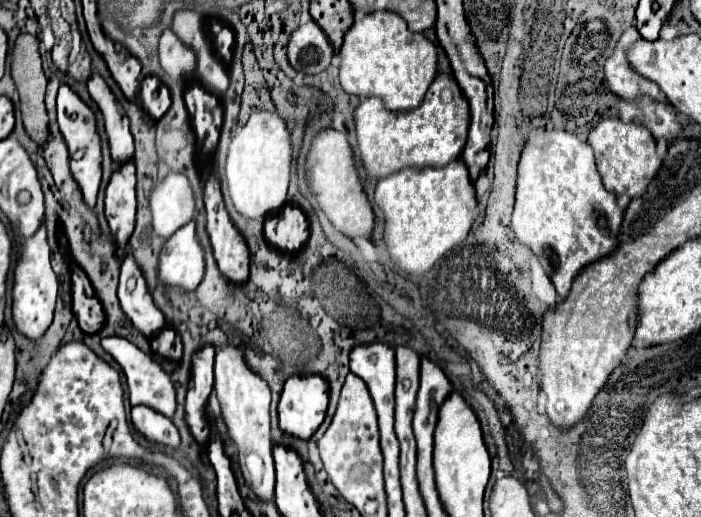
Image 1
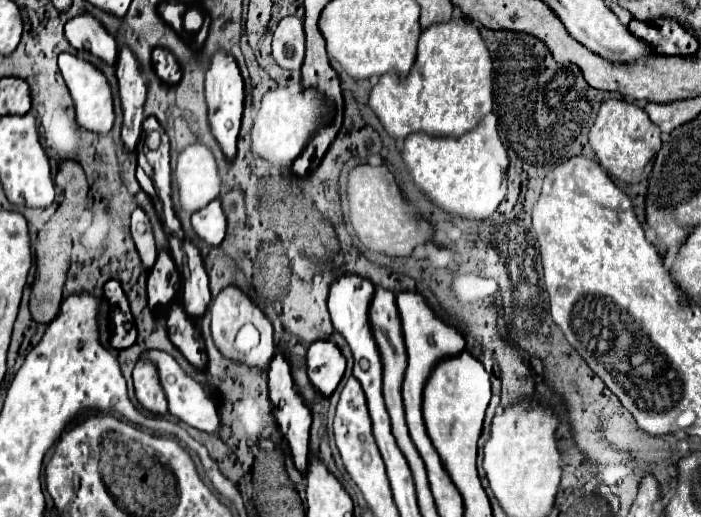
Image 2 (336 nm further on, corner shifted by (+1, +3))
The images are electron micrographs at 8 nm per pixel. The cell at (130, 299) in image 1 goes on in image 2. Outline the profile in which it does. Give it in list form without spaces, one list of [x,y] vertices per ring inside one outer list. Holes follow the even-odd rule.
[[[137,208],[131,214],[131,236],[133,236],[135,248],[139,252],[141,264],[145,266],[145,270],[151,270],[155,264],[155,258],[157,258],[157,248],[155,248],[155,238],[153,238],[149,218],[145,216],[145,212],[141,208]]]

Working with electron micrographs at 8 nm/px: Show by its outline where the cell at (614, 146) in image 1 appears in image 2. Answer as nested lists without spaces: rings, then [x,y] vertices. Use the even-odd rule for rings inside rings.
[[[607,100],[601,104],[595,124],[589,130],[589,144],[609,176],[625,184],[639,184],[653,168],[653,160],[661,148],[659,134],[659,128],[649,120],[649,114],[643,108],[627,104],[625,100]]]

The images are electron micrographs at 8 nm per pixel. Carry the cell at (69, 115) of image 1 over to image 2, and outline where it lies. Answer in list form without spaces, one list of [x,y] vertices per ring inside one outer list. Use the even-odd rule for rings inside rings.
[[[61,54],[59,56],[59,70],[65,78],[65,84],[71,92],[71,98],[75,102],[75,118],[77,118],[77,124],[89,132],[95,132],[95,134],[107,134],[113,126],[113,96],[111,96],[111,88],[105,80],[105,76],[95,68],[91,66],[89,62],[73,56],[73,54]]]

